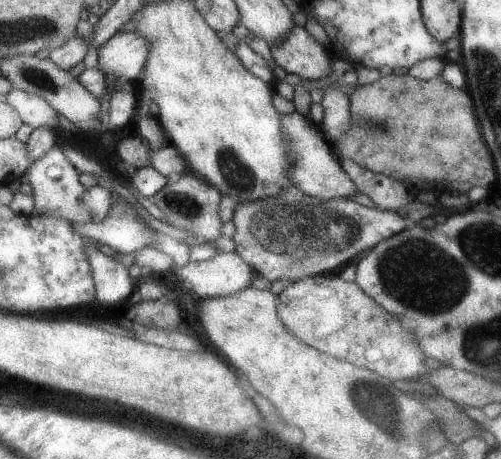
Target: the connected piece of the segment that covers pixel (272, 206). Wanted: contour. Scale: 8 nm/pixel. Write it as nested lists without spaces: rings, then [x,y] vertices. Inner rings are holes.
[[[294,185],[276,197],[256,199],[248,203],[238,203],[232,222],[236,233],[232,239],[236,243],[235,252],[246,262],[256,274],[268,281],[287,279],[298,281],[316,274],[330,274],[330,271],[340,271],[346,263],[351,263],[361,251],[372,251],[372,248],[383,239],[388,239],[407,228],[407,221],[398,213],[378,208],[369,209],[352,201],[334,197],[323,202],[316,197],[308,197]]]

